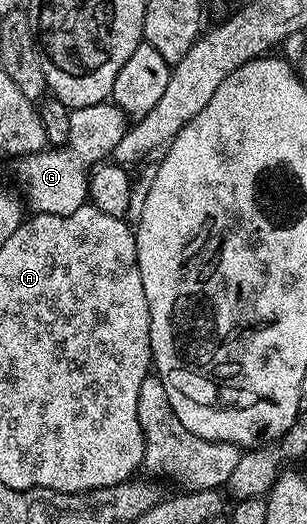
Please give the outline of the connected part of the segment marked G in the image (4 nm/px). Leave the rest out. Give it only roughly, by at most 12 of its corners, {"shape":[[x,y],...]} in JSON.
{"shape":[[112,101],[73,108],[68,141],[17,160],[25,206],[87,206],[128,128]]}

